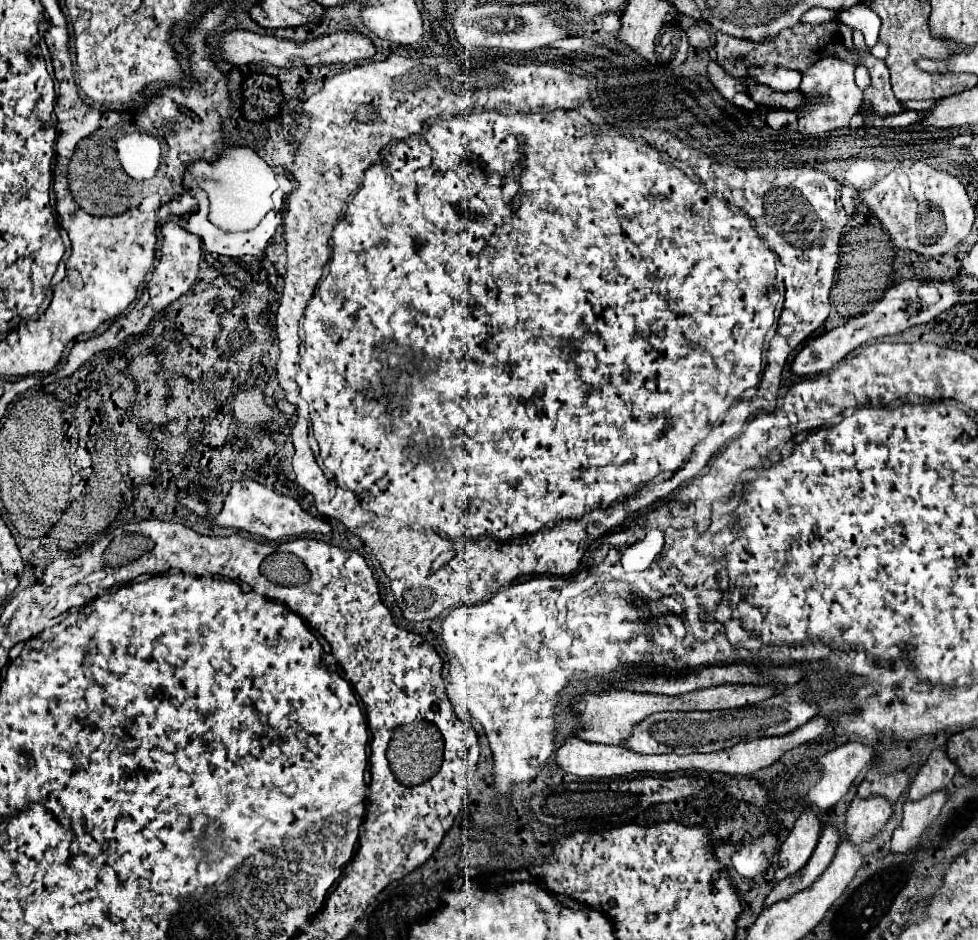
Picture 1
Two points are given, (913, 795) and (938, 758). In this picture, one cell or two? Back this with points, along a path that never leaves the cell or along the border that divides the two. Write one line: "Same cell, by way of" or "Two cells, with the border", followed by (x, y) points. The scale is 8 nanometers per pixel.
Same cell, by way of (934, 781)

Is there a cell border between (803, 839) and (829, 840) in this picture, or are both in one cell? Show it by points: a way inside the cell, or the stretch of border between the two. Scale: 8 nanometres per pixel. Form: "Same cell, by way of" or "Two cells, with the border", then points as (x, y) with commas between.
Two cells, with the border (777, 883), (799, 872), (808, 863), (810, 856), (812, 856), (818, 845), (819, 835), (823, 832), (824, 826)

